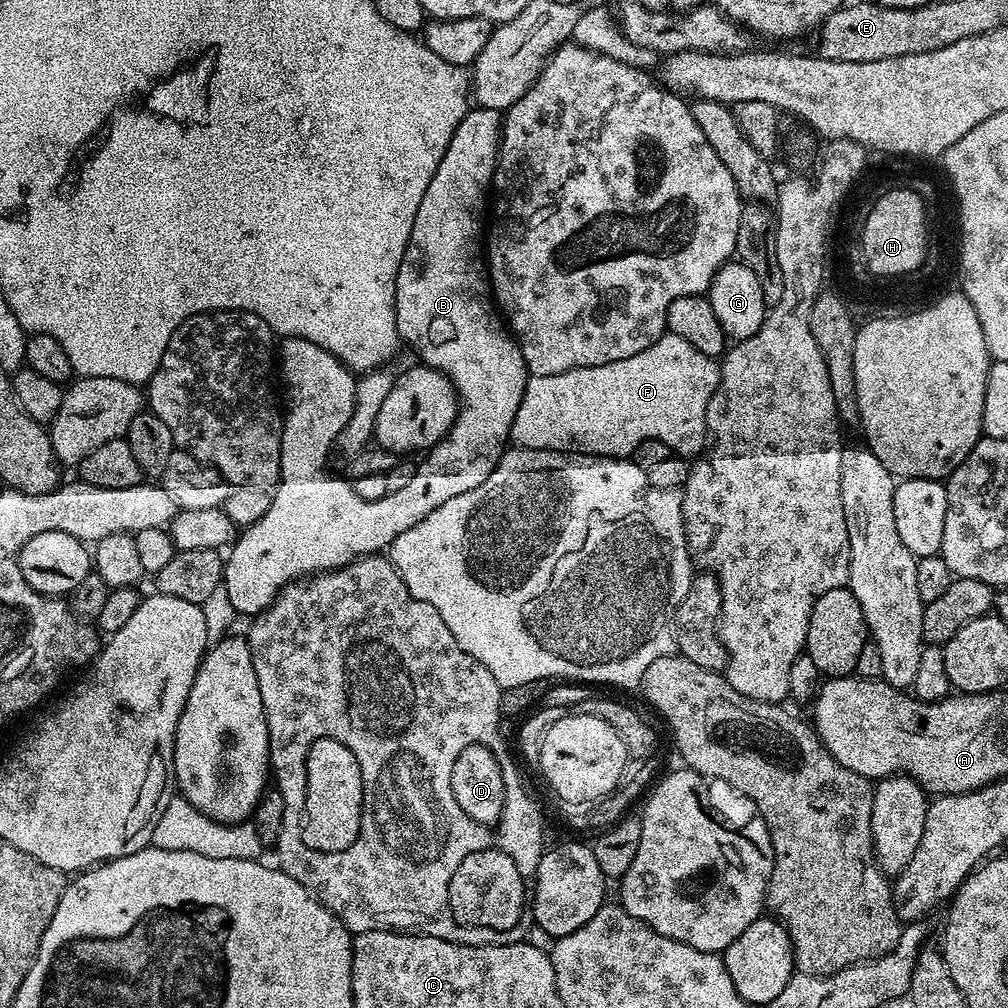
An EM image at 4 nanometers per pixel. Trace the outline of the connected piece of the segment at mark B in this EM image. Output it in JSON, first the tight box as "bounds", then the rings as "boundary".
{"bounds":[223,106,530,590],"boundary":[[[479,106],[469,107],[468,113],[462,118],[462,122],[458,122],[458,126],[454,130],[454,138],[450,138],[450,146],[446,146],[446,154],[442,154],[442,162],[438,162],[438,170],[434,170],[434,178],[430,178],[430,186],[426,186],[426,194],[422,194],[422,203],[418,206],[418,214],[414,214],[414,230],[410,230],[410,242],[406,246],[406,254],[402,258],[402,266],[398,266],[398,282],[396,283],[396,325],[398,326],[398,334],[407,347],[409,344],[424,359],[421,361],[427,367],[438,370],[451,380],[452,387],[456,389],[459,404],[456,420],[452,423],[452,428],[437,444],[427,449],[425,456],[428,457],[422,462],[419,461],[418,471],[414,474],[414,478],[410,478],[409,484],[402,486],[402,490],[388,491],[384,497],[376,501],[368,501],[364,497],[359,497],[355,493],[351,479],[343,480],[340,476],[327,476],[324,473],[324,467],[328,464],[328,455],[331,452],[333,454],[334,445],[337,443],[340,431],[350,422],[352,411],[355,410],[357,377],[352,369],[346,367],[338,358],[334,358],[334,354],[322,350],[322,346],[314,346],[314,342],[306,342],[302,338],[283,337],[278,344],[278,368],[279,371],[280,368],[284,371],[284,384],[288,387],[288,408],[286,404],[286,411],[283,413],[282,446],[280,447],[280,479],[271,493],[270,510],[266,510],[266,514],[262,514],[262,518],[258,518],[258,522],[247,525],[237,535],[231,547],[227,549],[226,559],[224,560],[223,583],[229,589],[273,588],[273,590],[279,590],[285,584],[303,580],[333,568],[345,568],[347,564],[352,564],[364,556],[375,556],[383,553],[392,547],[394,538],[398,538],[398,534],[406,534],[406,530],[410,530],[410,526],[418,526],[418,522],[422,522],[422,518],[426,518],[426,514],[430,514],[430,510],[438,510],[438,506],[442,506],[442,502],[450,502],[450,498],[458,498],[458,494],[472,492],[474,486],[482,486],[482,482],[486,482],[486,478],[490,478],[490,474],[496,469],[496,464],[500,461],[501,454],[509,447],[512,427],[514,426],[514,414],[518,414],[518,406],[522,402],[522,394],[528,385],[530,373],[526,362],[522,358],[522,350],[519,344],[516,343],[511,331],[506,327],[505,321],[494,303],[492,286],[488,279],[488,269],[486,267],[486,248],[482,243],[482,229],[486,224],[486,216],[484,220],[484,199],[487,196],[489,199],[490,189],[492,188],[492,175],[496,172],[496,153],[500,147],[501,123],[502,112],[500,110],[481,108]]]}

